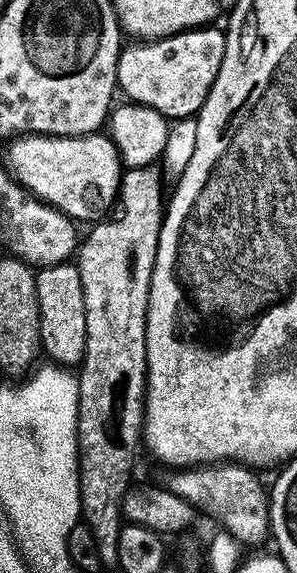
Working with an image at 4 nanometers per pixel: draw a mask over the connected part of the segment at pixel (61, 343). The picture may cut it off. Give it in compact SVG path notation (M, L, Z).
M75 262L51 264L35 273L39 343L46 359L63 366L82 365L85 354L85 294L81 286L79 265Z

